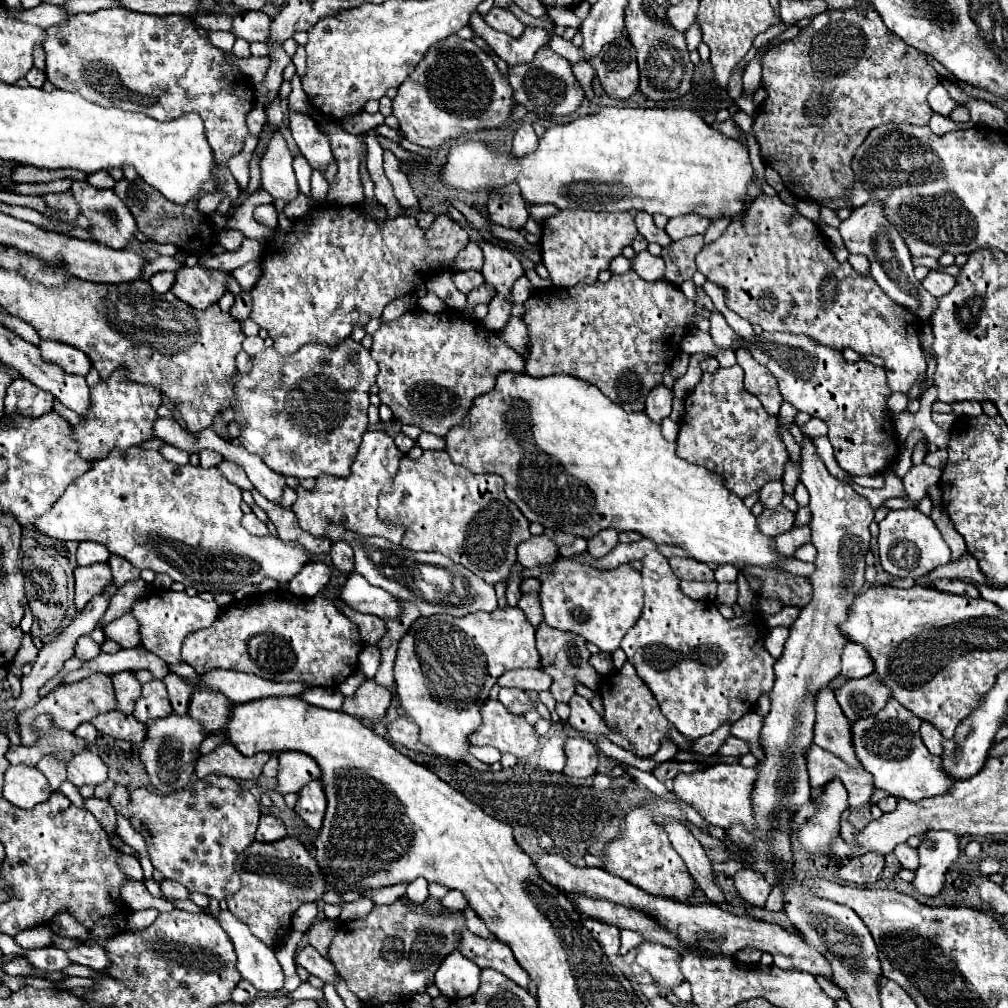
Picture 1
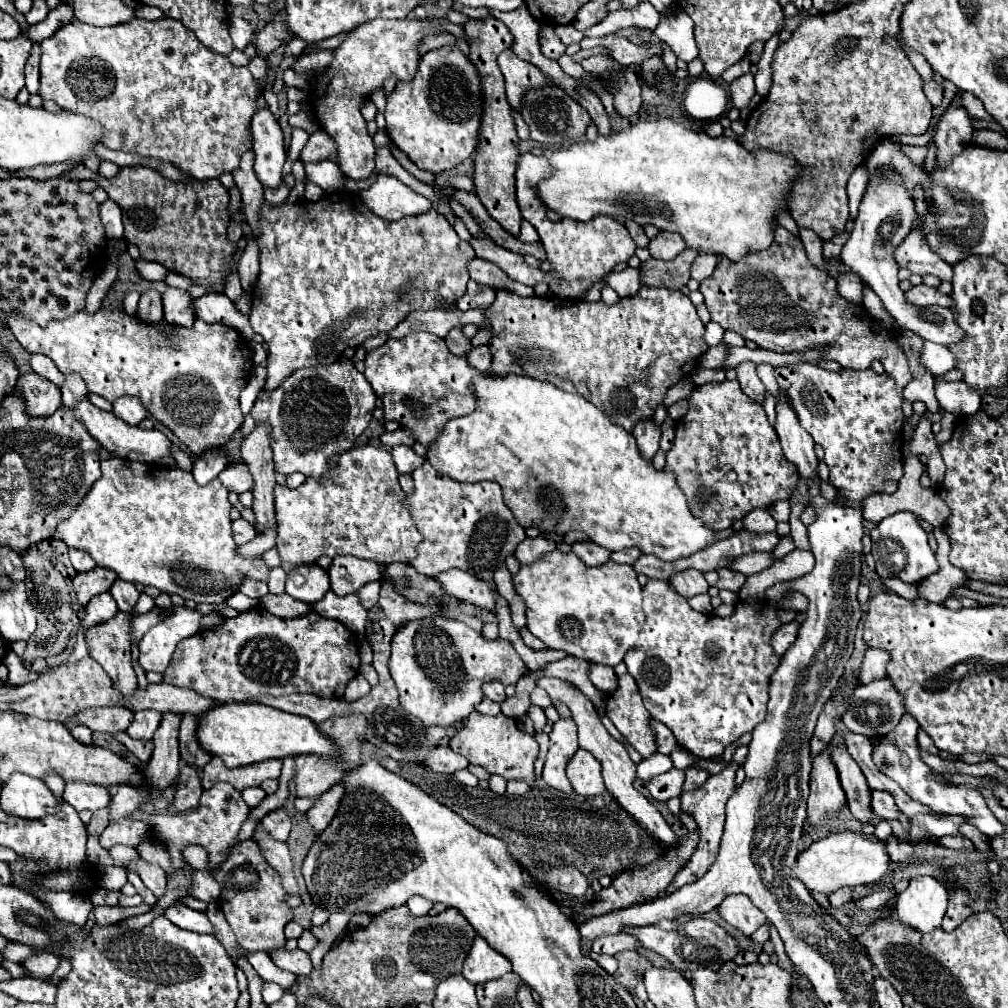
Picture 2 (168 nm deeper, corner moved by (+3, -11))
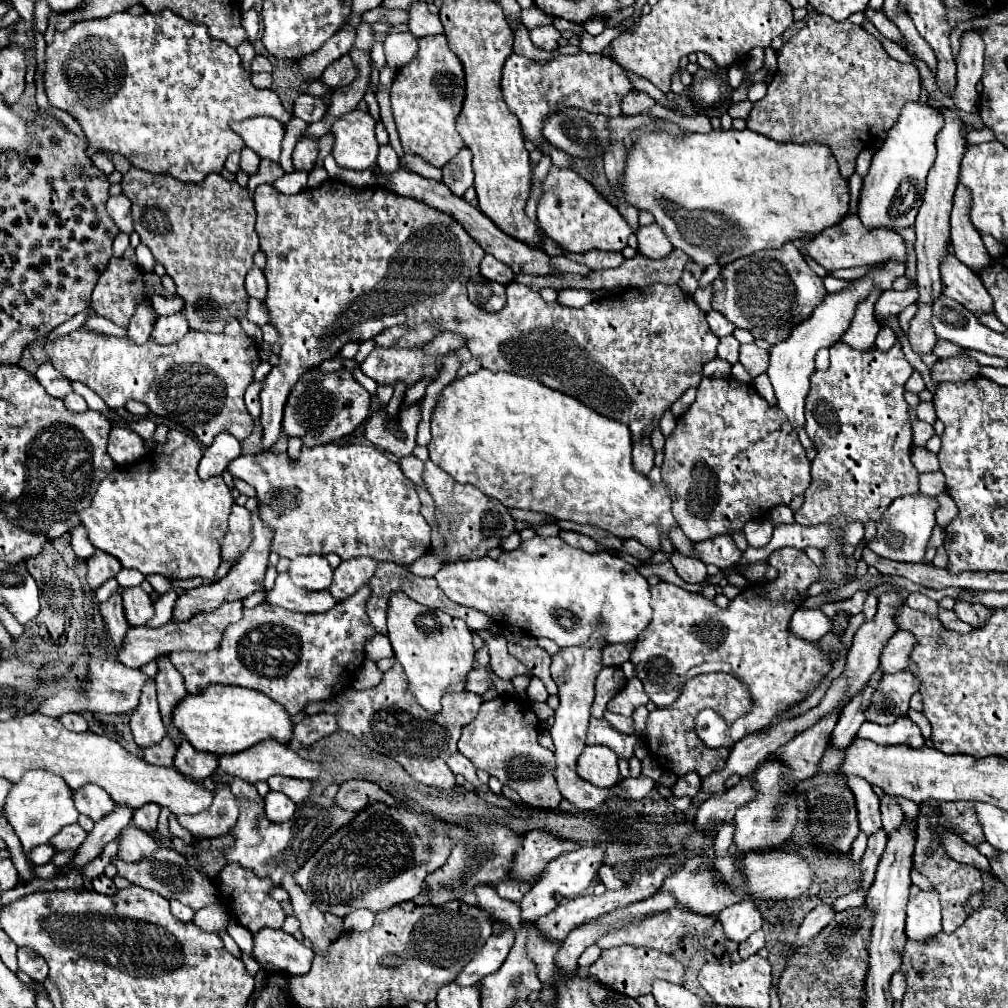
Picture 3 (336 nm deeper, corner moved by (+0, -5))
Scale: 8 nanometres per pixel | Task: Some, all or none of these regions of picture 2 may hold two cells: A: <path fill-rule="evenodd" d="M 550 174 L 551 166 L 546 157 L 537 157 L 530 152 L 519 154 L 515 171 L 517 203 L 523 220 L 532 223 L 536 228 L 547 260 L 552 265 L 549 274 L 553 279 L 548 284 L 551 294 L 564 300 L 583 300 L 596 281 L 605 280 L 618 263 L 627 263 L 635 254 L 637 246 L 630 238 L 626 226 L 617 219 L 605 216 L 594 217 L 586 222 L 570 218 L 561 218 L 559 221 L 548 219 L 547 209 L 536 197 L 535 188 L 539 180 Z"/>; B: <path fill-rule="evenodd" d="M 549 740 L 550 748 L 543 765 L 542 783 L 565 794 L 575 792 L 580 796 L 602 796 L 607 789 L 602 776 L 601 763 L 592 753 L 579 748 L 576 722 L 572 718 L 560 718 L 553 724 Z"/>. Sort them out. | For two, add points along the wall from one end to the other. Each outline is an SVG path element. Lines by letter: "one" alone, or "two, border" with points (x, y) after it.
A: one
B: two, border (578, 747), (567, 760), (565, 767), (565, 772), (573, 791)

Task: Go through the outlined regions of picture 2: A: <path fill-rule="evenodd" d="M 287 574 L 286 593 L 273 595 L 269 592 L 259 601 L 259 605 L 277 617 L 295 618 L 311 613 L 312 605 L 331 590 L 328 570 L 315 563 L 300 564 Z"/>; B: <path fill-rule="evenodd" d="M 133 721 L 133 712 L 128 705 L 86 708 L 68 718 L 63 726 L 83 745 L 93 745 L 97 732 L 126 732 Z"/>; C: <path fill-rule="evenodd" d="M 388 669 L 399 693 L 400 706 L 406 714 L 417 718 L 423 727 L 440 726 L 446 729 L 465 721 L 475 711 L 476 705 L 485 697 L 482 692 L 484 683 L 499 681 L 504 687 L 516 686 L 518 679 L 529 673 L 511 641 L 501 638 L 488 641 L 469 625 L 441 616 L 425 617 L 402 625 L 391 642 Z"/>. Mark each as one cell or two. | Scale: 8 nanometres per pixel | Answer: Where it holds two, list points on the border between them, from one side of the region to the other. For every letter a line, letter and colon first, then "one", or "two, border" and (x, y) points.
A: two, border (285, 593), (298, 600), (311, 605)
B: two, border (69, 728), (85, 725), (94, 733)
C: one

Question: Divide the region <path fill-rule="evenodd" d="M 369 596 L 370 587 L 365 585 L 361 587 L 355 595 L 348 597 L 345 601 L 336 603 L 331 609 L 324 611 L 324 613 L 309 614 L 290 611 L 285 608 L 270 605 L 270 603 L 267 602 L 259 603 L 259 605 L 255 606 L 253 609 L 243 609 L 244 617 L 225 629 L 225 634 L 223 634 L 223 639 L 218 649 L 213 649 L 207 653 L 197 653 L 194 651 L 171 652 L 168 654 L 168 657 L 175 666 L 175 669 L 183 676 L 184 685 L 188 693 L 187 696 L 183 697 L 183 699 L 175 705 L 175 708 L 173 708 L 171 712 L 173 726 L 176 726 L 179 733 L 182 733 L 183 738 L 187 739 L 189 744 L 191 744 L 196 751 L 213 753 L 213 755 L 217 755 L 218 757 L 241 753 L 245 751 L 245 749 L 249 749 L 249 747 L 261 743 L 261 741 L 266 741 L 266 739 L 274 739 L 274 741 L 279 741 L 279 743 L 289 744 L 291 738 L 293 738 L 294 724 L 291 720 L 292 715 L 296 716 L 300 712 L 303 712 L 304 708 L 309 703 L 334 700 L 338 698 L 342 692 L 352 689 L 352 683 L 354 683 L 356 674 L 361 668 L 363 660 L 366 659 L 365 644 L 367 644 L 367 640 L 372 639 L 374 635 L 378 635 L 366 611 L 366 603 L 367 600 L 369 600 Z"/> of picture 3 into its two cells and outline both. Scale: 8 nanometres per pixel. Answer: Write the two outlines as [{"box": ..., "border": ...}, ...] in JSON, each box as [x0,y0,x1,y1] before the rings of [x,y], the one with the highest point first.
[{"box":[168,585,378,716],"border":[[[365,585],[355,595],[336,603],[324,613],[309,614],[290,611],[267,602],[259,603],[253,609],[243,609],[244,617],[225,629],[218,649],[207,653],[177,651],[171,652],[168,657],[183,676],[188,694],[197,695],[209,685],[216,684],[246,687],[264,693],[269,699],[285,708],[291,716],[296,716],[303,712],[309,703],[334,700],[342,692],[352,689],[356,674],[366,659],[365,644],[374,635],[378,635],[366,611],[369,596],[370,587]]]},{"box":[171,685,294,757],"border":[[[209,685],[197,695],[188,694],[171,712],[173,726],[196,751],[213,753],[221,757],[241,753],[253,745],[274,739],[289,744],[294,724],[285,708],[264,693],[233,685]]]}]

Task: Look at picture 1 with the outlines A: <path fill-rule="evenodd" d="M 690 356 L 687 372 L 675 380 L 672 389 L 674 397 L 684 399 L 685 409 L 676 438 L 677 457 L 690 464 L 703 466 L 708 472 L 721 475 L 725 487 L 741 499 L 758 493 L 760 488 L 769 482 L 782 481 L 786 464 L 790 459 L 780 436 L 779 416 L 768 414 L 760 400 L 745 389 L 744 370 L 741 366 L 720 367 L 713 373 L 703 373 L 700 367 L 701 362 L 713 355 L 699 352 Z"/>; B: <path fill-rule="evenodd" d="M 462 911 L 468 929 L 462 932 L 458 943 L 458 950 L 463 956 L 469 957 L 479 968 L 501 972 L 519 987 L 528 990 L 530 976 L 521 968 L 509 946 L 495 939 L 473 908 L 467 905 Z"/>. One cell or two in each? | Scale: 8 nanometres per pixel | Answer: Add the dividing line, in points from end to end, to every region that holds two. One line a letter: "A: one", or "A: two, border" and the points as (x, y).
A: two, border (704, 373), (694, 386), (684, 399)
B: two, border (468, 929), (480, 937), (494, 939)

